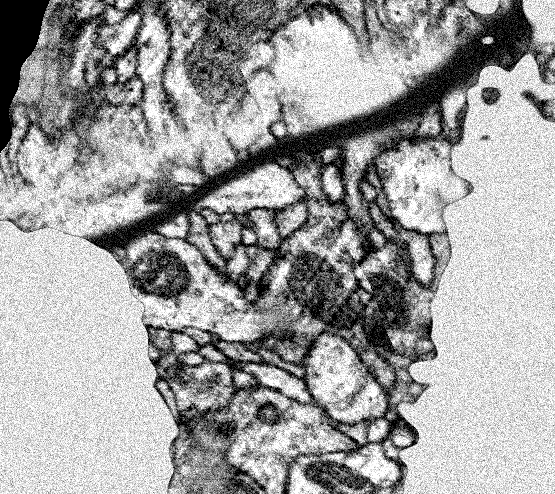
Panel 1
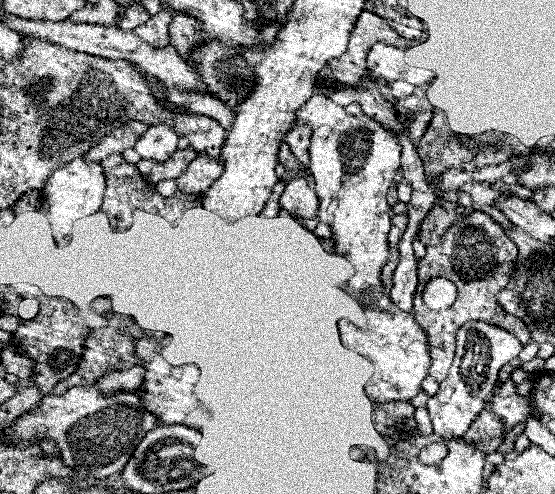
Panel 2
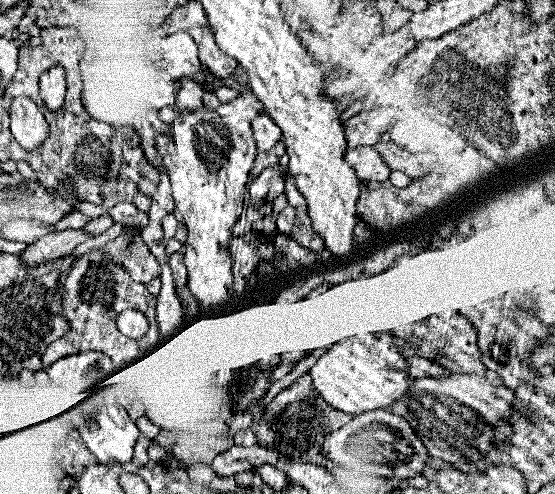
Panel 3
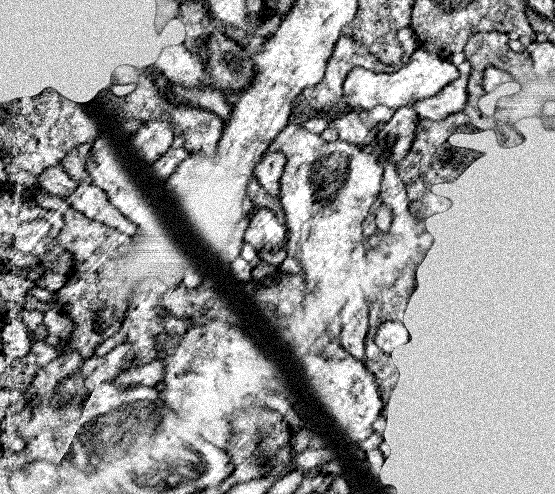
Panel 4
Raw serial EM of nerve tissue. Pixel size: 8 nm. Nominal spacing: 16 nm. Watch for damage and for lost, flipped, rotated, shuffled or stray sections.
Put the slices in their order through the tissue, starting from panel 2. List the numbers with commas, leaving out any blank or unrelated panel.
2, 4, 3, 1

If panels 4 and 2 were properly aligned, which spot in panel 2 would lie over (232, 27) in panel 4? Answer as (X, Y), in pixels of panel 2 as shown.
(227, 37)

